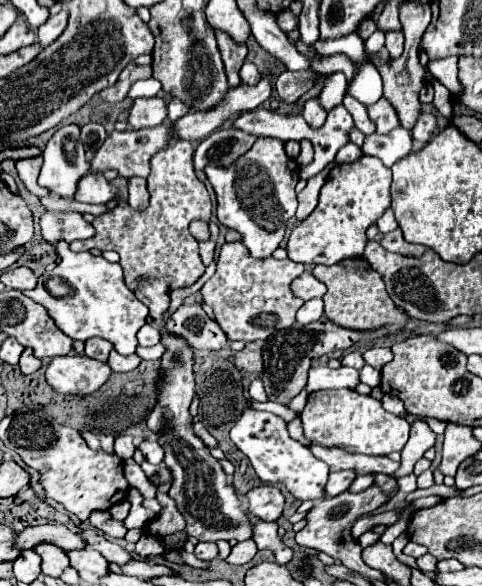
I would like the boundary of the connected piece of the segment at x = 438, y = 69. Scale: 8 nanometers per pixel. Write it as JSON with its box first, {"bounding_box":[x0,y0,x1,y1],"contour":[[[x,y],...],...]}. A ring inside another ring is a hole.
{"bounding_box":[428,56,462,101],"contour":[[[450,56],[446,59],[436,59],[436,61],[430,61],[428,63],[428,71],[450,91],[452,99],[458,101],[456,97],[462,93],[460,89],[460,81],[458,81],[458,57]]]}

